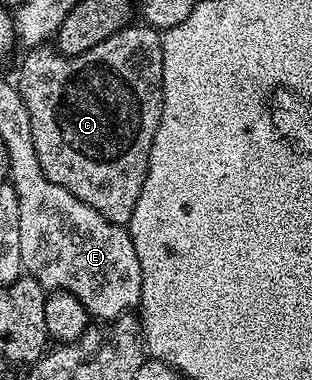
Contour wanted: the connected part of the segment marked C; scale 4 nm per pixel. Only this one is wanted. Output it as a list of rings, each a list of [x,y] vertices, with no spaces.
[[[129,26],[116,32],[106,42],[98,42],[98,46],[90,46],[77,56],[63,56],[52,46],[37,46],[27,53],[28,57],[20,64],[20,80],[18,87],[26,102],[26,110],[30,110],[30,130],[34,134],[34,150],[38,150],[38,162],[50,182],[68,188],[86,206],[94,206],[110,222],[127,225],[134,214],[134,206],[138,202],[138,194],[142,194],[144,179],[148,173],[148,159],[154,142],[154,134],[158,130],[158,122],[162,118],[162,102],[164,87],[162,86],[162,36],[151,26]]]

